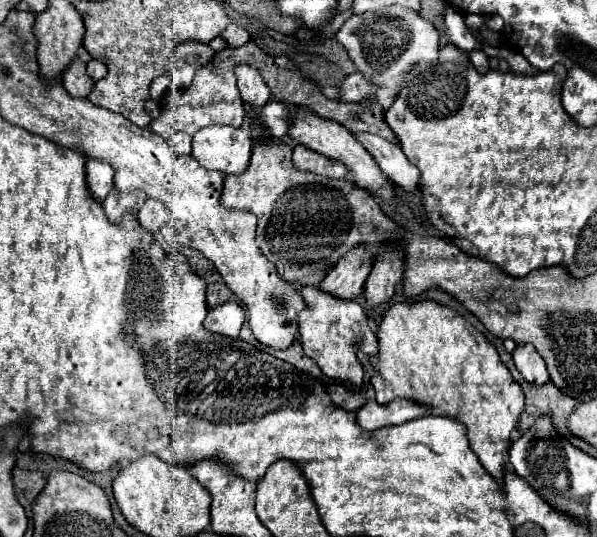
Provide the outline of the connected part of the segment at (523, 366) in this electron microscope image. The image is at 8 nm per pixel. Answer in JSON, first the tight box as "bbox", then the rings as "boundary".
{"bbox":[514,345,550,385],"boundary":[[[520,345],[514,351],[514,363],[518,367],[518,371],[522,373],[522,377],[528,383],[534,385],[546,385],[550,381],[550,375],[546,371],[546,363],[542,361],[542,357],[538,355],[538,351],[532,345]]]}

